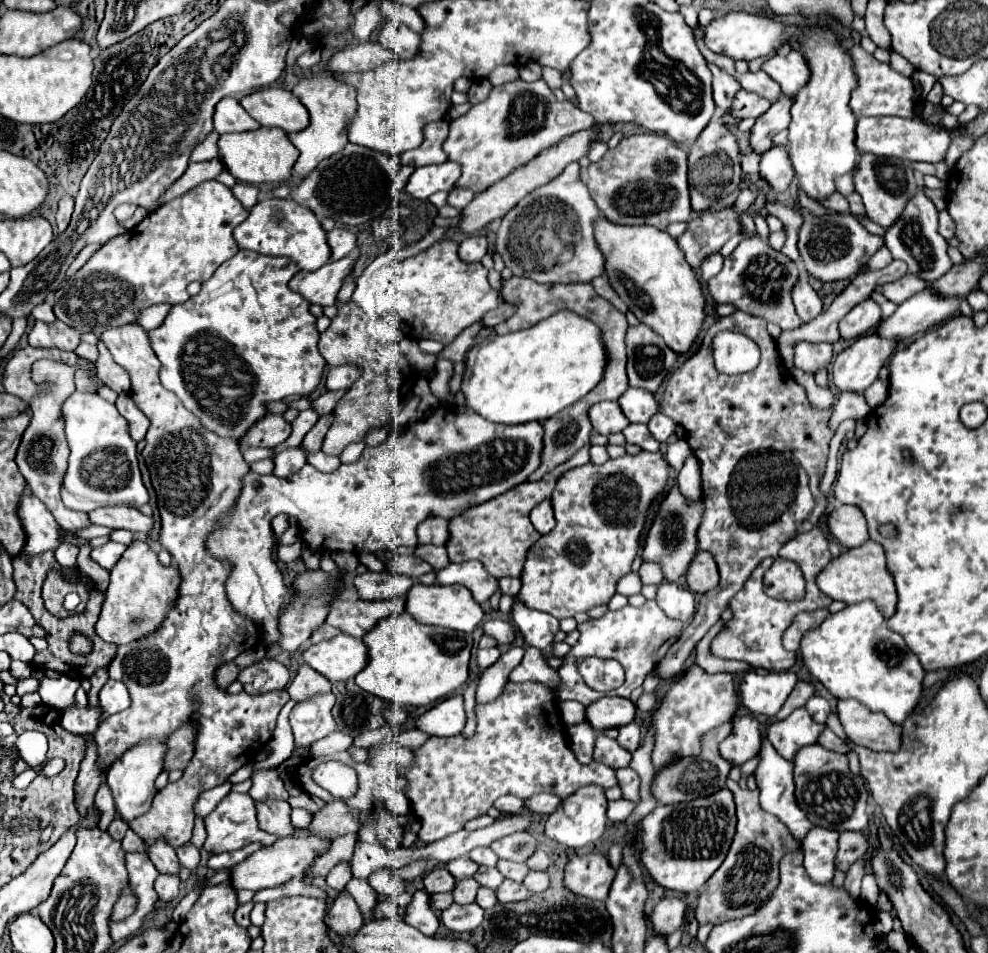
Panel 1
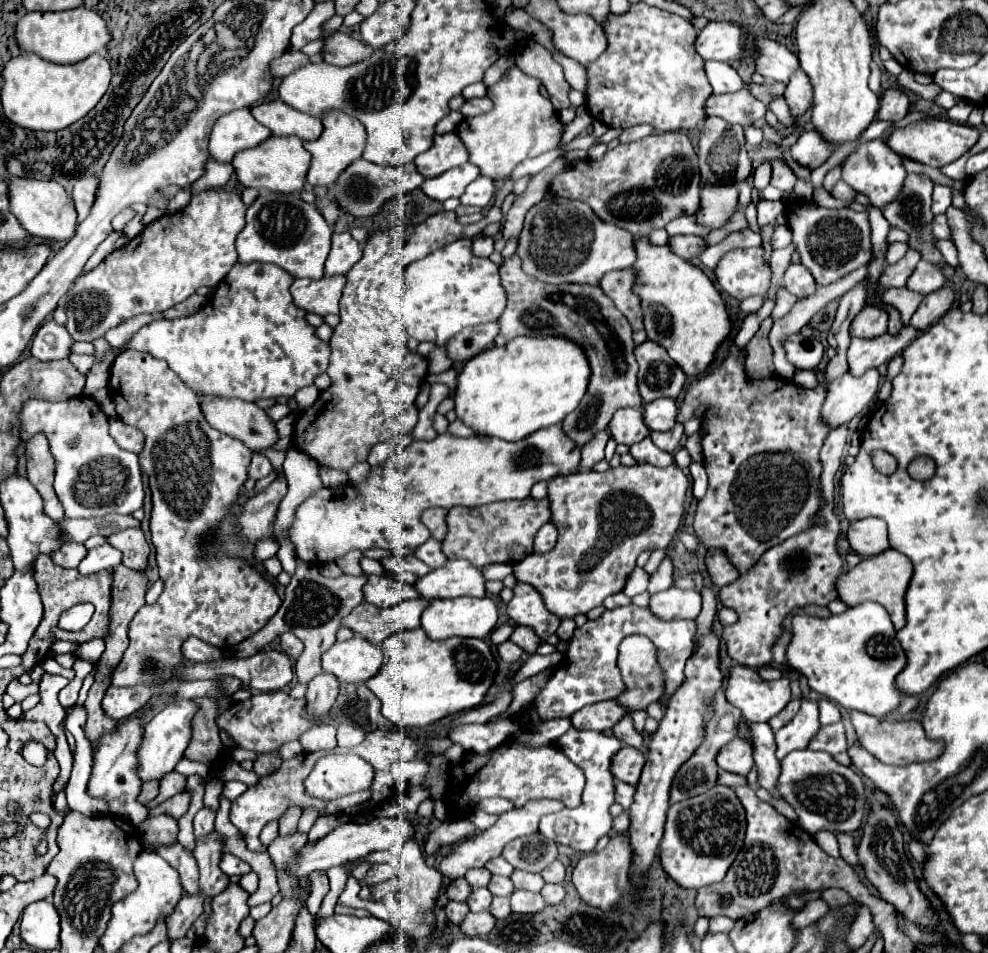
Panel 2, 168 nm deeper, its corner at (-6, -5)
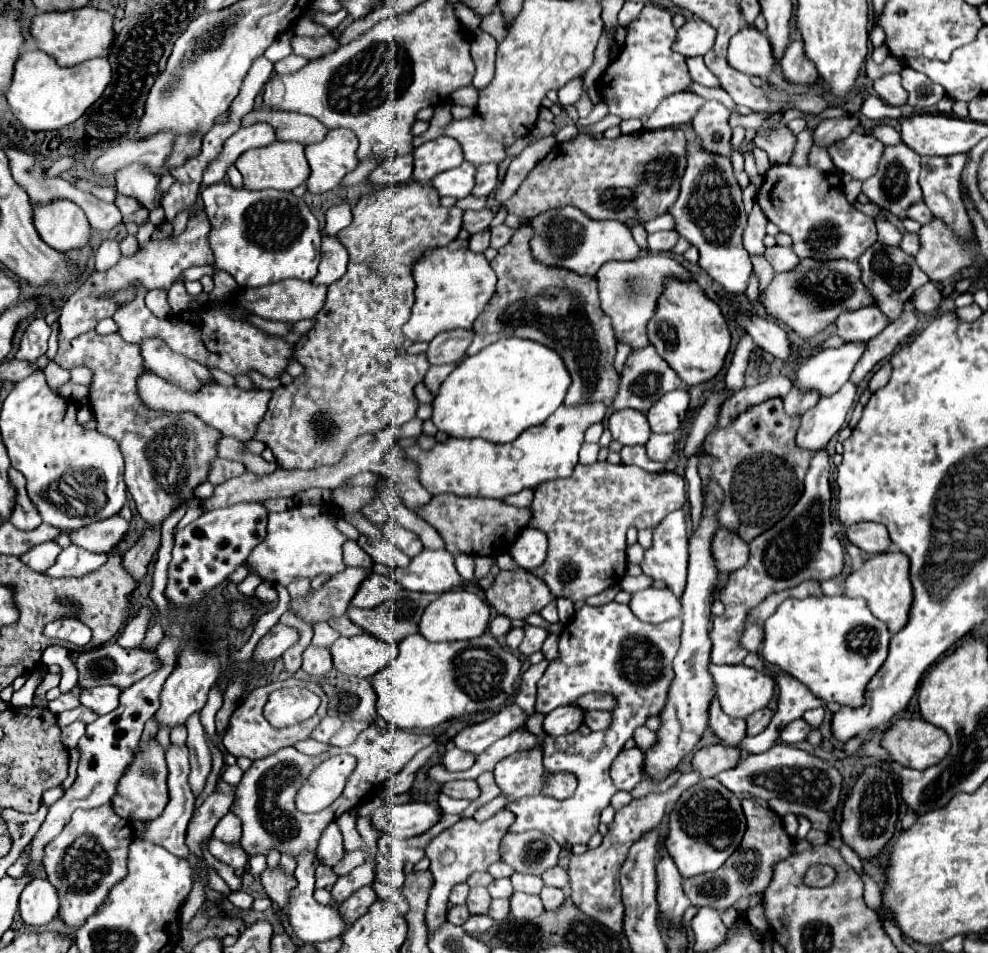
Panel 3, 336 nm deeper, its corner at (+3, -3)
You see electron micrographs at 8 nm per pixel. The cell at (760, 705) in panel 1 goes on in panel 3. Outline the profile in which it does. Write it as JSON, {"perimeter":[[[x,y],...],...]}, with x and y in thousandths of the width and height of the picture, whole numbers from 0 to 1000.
{"perimeter":[[[720,697],[718,705],[722,709],[730,743],[736,751],[756,753],[760,747],[774,743],[782,732],[784,714],[772,705],[752,697]]]}

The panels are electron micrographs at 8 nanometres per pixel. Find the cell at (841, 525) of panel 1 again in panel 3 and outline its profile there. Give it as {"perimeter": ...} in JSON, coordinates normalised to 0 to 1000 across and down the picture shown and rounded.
{"perimeter":[[[888,548],[863,550],[861,554],[857,554],[857,562],[865,573],[869,573],[878,581],[892,581],[898,579],[898,575],[902,573],[898,554]]]}

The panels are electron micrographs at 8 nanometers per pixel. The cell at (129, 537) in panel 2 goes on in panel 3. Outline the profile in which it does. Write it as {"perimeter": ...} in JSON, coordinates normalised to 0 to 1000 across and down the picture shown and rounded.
{"perimeter":[[[112,541],[112,546],[102,546],[72,558],[72,569],[90,579],[110,579],[129,558],[131,548],[122,541]]]}

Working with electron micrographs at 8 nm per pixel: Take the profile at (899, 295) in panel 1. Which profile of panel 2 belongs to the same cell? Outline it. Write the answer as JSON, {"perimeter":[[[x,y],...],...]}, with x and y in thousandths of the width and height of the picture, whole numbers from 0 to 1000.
{"perimeter":[[[929,275],[925,288],[919,292],[917,302],[929,308],[939,308],[949,304],[951,300],[955,300],[955,290],[951,288],[951,283],[947,283],[945,279],[939,279],[939,275]]]}

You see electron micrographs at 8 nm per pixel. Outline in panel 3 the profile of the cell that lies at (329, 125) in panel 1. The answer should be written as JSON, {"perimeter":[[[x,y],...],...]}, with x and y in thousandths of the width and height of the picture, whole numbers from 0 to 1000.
{"perimeter":[[[333,136],[327,149],[309,153],[309,164],[315,174],[311,197],[317,204],[327,204],[345,193],[363,172],[361,153],[355,136]]]}

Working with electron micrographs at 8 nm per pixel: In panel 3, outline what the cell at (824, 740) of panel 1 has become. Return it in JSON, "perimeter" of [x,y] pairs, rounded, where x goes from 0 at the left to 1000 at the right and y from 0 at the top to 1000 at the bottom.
{"perimeter":[[[803,756],[799,758],[797,762],[790,764],[790,776],[797,779],[797,781],[805,781],[805,779],[813,779],[817,776],[817,770],[819,770],[821,762],[815,758],[815,756]]]}

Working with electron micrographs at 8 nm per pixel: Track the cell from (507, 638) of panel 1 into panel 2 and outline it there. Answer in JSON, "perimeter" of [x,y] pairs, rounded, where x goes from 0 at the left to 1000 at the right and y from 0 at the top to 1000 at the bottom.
{"perimeter":[[[522,657],[520,663],[518,663],[518,667],[516,667],[516,672],[520,676],[524,676],[534,686],[540,686],[543,680],[547,678],[547,669],[543,669],[540,661],[536,661],[534,657]]]}

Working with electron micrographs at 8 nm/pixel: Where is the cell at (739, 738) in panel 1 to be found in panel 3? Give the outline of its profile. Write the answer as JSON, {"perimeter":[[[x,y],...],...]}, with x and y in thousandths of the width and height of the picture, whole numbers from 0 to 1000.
{"perimeter":[[[722,781],[722,783],[712,783],[703,789],[699,804],[701,808],[707,810],[707,816],[718,816],[726,814],[732,808],[744,806],[748,800],[748,787],[740,785],[736,781]]]}

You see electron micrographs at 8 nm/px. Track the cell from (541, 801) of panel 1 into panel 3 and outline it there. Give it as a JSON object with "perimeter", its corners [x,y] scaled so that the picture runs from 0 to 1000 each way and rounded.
{"perimeter":[[[513,850],[503,852],[501,856],[497,856],[495,860],[487,865],[481,863],[479,858],[467,858],[461,867],[442,875],[428,890],[430,898],[436,902],[434,915],[438,917],[438,930],[434,936],[432,959],[430,959],[432,974],[440,974],[440,970],[448,970],[450,959],[452,959],[452,942],[459,930],[471,925],[479,915],[493,915],[497,907],[507,902],[505,886],[507,886],[507,879],[513,875],[513,867],[517,867],[517,863],[521,863],[521,856]]]}

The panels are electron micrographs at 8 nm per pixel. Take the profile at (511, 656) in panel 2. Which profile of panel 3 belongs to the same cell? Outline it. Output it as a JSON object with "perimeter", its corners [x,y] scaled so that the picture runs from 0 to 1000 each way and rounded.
{"perimeter":[[[517,659],[517,661],[515,661],[515,665],[511,667],[511,674],[513,674],[513,678],[521,684],[521,682],[523,682],[523,678],[527,676],[529,667],[531,667],[531,661],[529,661],[529,659]]]}

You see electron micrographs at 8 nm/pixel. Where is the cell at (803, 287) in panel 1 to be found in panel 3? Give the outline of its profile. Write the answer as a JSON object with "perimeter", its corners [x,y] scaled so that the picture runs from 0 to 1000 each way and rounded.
{"perimeter":[[[782,258],[774,262],[774,271],[776,275],[784,281],[784,285],[797,285],[801,281],[805,281],[805,277],[809,277],[809,269],[803,264],[801,258]]]}

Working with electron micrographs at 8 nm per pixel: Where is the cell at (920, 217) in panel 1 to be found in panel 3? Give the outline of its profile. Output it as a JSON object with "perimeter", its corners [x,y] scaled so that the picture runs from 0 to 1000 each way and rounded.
{"perimeter":[[[914,149],[906,151],[906,153],[896,153],[892,170],[888,180],[873,191],[873,204],[878,204],[878,208],[884,214],[894,214],[894,218],[902,220],[906,227],[914,227],[916,220],[932,208],[932,197],[930,197],[930,168],[932,164],[922,159],[922,155]]]}

